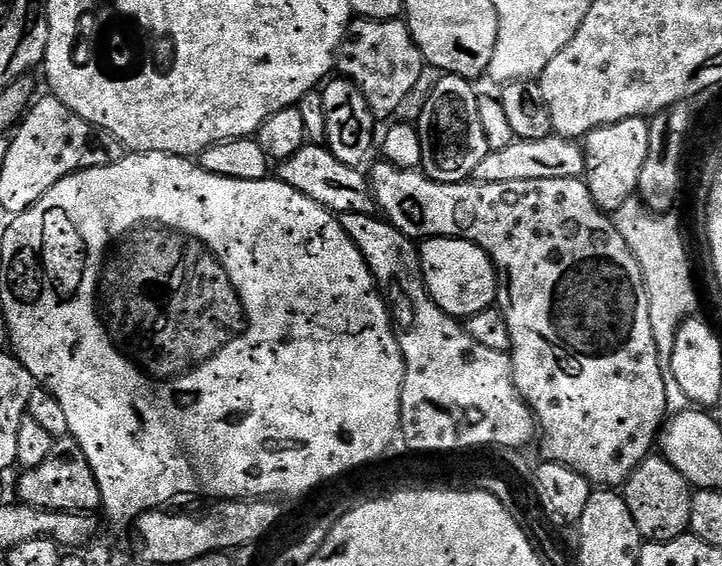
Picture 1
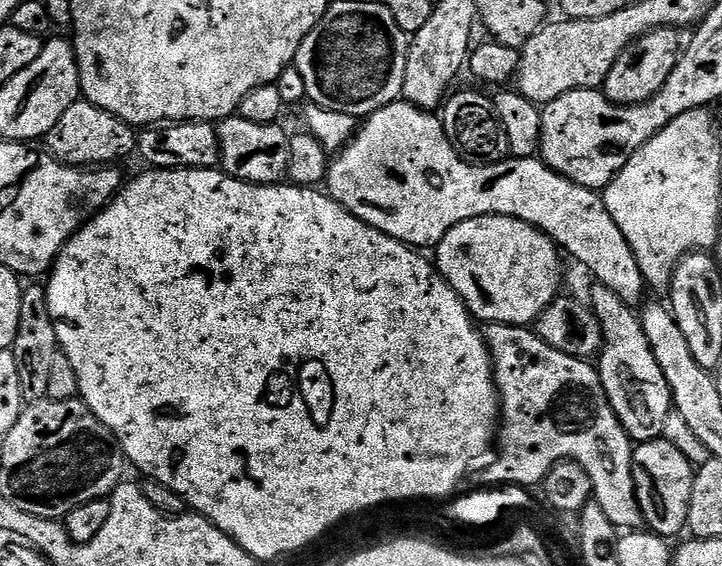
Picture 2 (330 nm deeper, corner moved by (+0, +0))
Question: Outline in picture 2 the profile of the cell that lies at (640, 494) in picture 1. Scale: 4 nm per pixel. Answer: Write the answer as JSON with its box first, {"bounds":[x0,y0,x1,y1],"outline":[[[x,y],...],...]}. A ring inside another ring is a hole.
{"bounds":[632,438,696,538],"outline":[[[663,438],[645,440],[635,445],[632,453],[632,469],[636,482],[636,497],[644,514],[644,521],[657,536],[673,538],[688,526],[690,494],[694,490],[696,477],[694,466],[674,446]]]}

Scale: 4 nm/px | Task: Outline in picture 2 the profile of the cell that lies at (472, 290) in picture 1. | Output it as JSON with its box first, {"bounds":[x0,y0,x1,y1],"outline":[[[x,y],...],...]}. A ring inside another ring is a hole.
{"bounds":[434,216,564,326],"outline":[[[479,216],[478,218],[470,218],[466,222],[462,222],[450,229],[446,234],[446,238],[442,238],[439,244],[435,245],[435,252],[434,263],[437,269],[444,275],[444,280],[460,295],[469,312],[480,322],[487,322],[488,324],[515,324],[517,326],[535,325],[536,319],[555,302],[557,296],[561,295],[562,292],[560,283],[564,280],[564,264],[560,261],[562,252],[556,241],[551,240],[539,228],[535,228],[532,224],[522,222],[513,216]]]}

